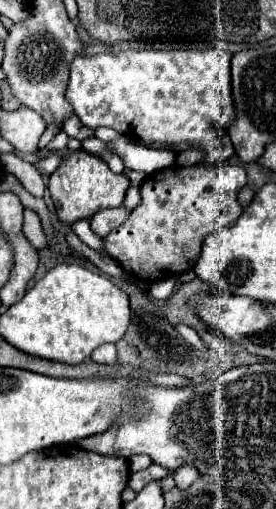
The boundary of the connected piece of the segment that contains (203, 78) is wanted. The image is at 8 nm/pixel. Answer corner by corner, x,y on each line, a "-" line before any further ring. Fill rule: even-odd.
208,48
208,50
122,50
122,52
100,52
94,56
80,56
72,62
72,72
70,72
70,84
66,90
66,98
70,100
76,116
82,120
84,126
88,128
100,128
100,126
108,126
116,132
126,132
134,138
146,140
146,142
168,142
174,146
174,152
182,152
188,148
198,148
206,154
206,162
208,164
220,164
226,162
234,148
228,136
228,126
234,120
234,104
232,104
232,86
230,86
230,58
232,54
222,50
222,48

